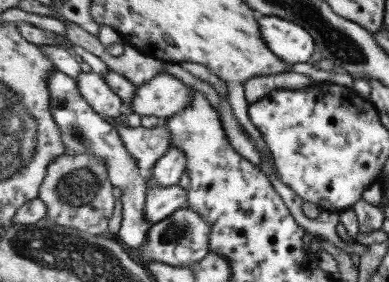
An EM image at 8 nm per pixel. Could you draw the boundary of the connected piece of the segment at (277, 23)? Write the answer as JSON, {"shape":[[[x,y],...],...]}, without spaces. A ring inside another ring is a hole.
{"shape":[[[258,16],[261,34],[282,61],[294,65],[310,63],[318,50],[317,42],[306,27],[279,16]]]}

